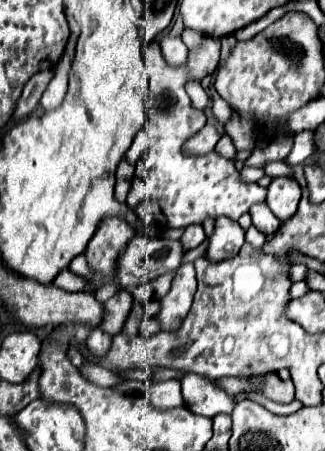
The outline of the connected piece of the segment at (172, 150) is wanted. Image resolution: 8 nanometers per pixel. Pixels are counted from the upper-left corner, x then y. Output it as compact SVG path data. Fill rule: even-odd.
M204 37L198 49L189 51L187 63L181 67L170 67L164 61L156 41L150 41L144 49L144 63L150 85L144 129L150 137L150 147L136 165L136 177L146 183L148 201L158 203L168 227L180 229L192 223L202 223L208 217L228 217L238 221L252 205L266 199L266 189L258 187L256 183L244 183L230 159L224 159L218 153L194 157L182 151L184 143L206 125L206 115L192 107L192 101L186 93L186 83L192 79L201 81L205 76L212 75L220 60L221 47L219 39Z

